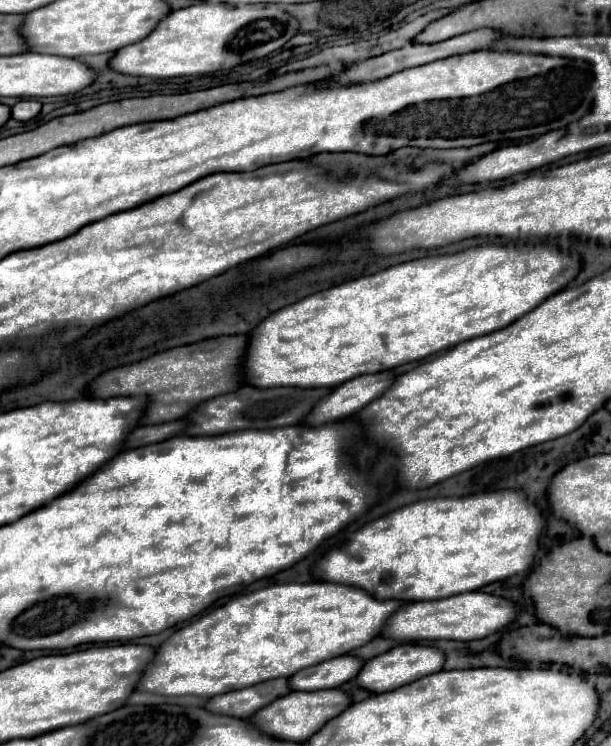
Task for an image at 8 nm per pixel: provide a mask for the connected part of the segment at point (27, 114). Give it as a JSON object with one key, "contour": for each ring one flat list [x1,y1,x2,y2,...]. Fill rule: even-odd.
{"contour":[[21,100,11,108,13,118,21,120,21,122,35,118,39,112,41,112,41,102,37,102,37,100]]}

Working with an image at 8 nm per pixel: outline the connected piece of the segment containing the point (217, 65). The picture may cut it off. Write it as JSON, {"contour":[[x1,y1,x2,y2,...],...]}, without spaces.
{"contour":[[201,2,175,10,155,34,147,36,147,42,137,42,135,46,127,46,127,50,119,50,111,60,111,66,121,74,151,78,211,74,263,58,279,50,297,32,299,20,277,6]]}

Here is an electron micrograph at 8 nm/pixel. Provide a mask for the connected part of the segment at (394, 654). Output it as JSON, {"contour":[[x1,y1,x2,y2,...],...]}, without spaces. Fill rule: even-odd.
{"contour":[[407,642,407,644,399,644,399,646,391,648,389,652,381,654,381,656,375,656,375,658,367,660,367,664,363,666,363,674,359,674,359,678,355,678,355,682,361,688,367,688,371,692,389,692,389,690,401,688,405,684,411,684,417,678,423,678,427,674,443,670,443,664,445,664,443,650,439,650,435,646]]}

